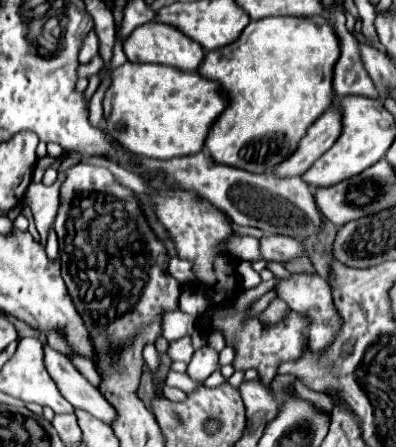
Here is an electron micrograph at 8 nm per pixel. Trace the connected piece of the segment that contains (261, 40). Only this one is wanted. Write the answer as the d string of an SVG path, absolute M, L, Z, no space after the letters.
M324 16L252 20L236 42L208 52L198 72L208 80L218 80L230 96L230 108L206 140L210 156L246 172L272 172L298 148L310 124L332 106L332 74L338 58L340 40L334 24Z

